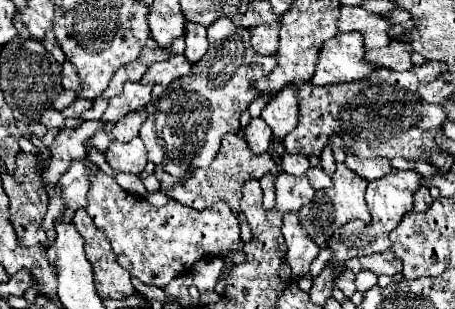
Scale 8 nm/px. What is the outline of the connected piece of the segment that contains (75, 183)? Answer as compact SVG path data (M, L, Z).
M76 159L72 161L70 169L60 177L60 185L64 185L64 203L50 203L48 213L44 217L44 229L48 233L48 245L52 245L54 239L54 229L48 229L48 217L52 221L64 219L66 223L72 219L76 209L86 207L86 193L90 189L90 169L86 167L86 159Z

